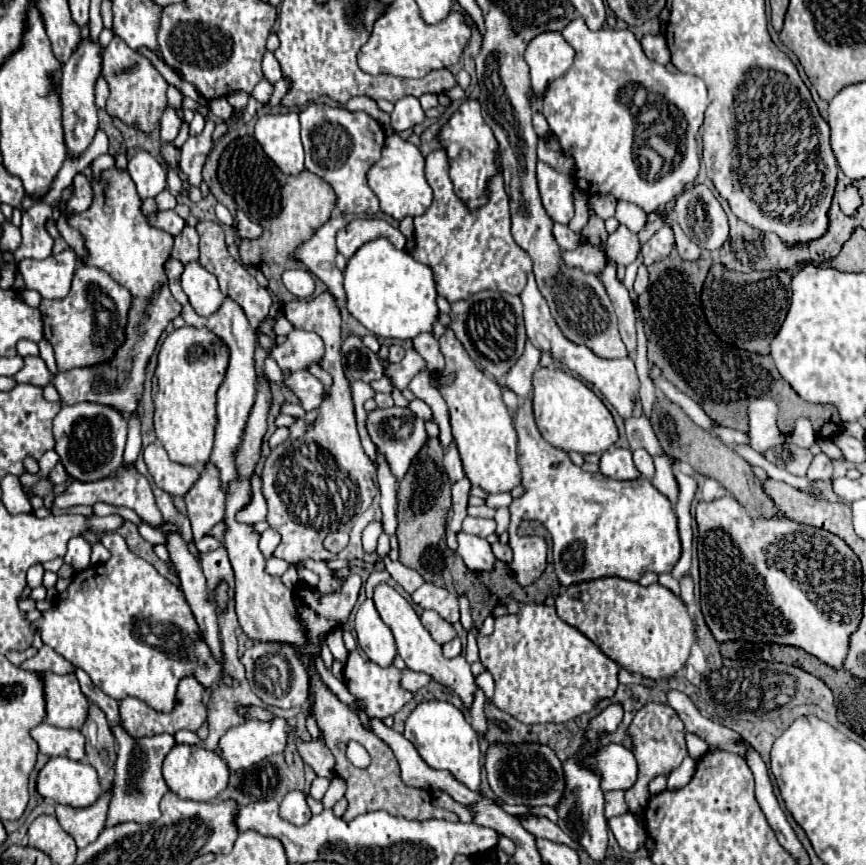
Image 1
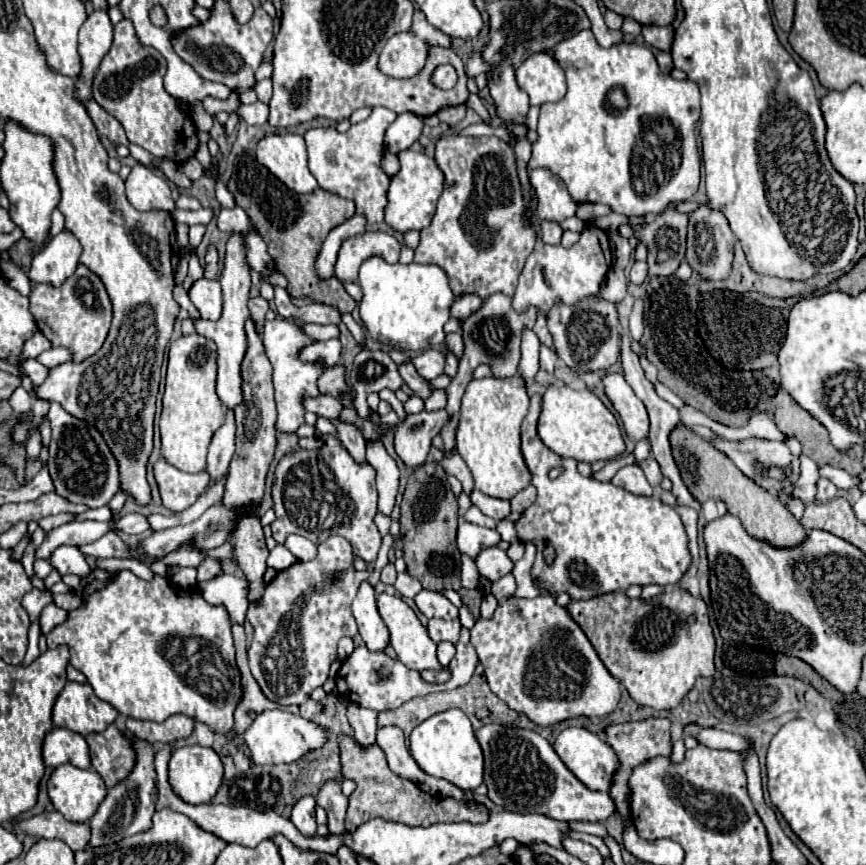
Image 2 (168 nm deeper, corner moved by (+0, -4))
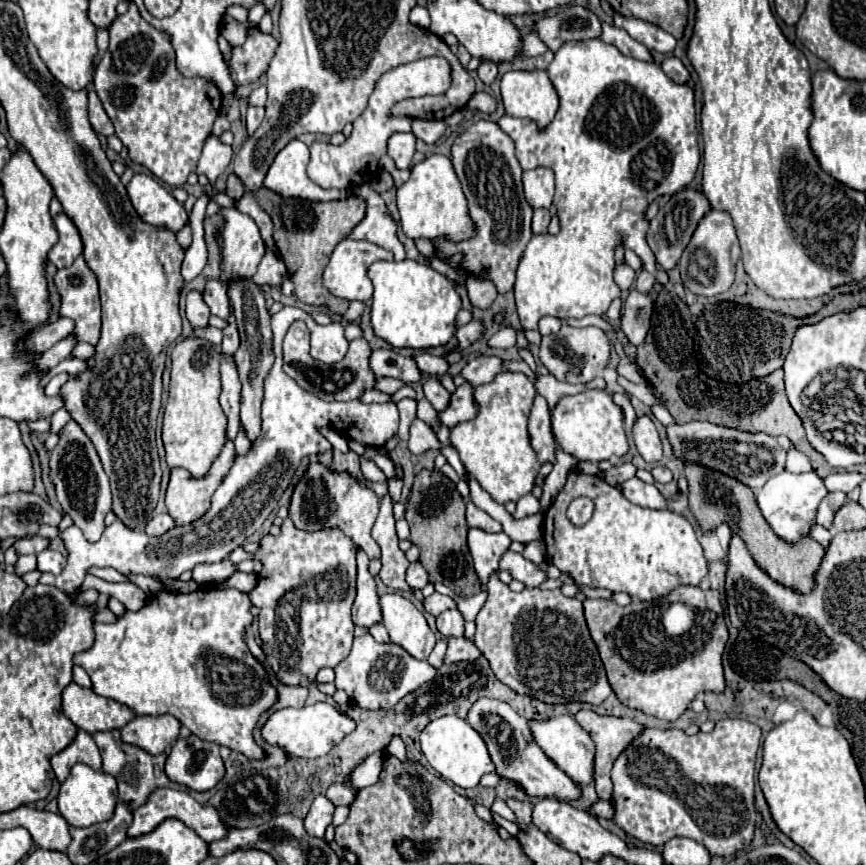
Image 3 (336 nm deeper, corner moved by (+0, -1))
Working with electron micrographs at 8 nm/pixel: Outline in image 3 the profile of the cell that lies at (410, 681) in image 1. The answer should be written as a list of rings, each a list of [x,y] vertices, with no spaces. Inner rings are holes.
[[[461,636],[461,638],[449,638],[449,648],[447,648],[447,656],[445,656],[445,664],[453,664],[459,660],[477,660],[481,656],[479,648],[475,646],[473,640]]]

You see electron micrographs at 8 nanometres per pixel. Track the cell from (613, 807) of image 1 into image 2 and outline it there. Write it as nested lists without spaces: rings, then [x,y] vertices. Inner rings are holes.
[[[489,723],[477,731],[485,755],[485,785],[489,799],[513,813],[541,813],[557,821],[605,821],[617,809],[609,793],[587,789],[559,759],[547,739],[527,729]]]

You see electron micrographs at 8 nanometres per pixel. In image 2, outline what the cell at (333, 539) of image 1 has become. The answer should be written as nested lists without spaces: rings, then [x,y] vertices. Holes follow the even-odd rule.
[[[331,534],[327,541],[317,547],[317,557],[313,561],[297,561],[267,585],[267,591],[259,605],[249,605],[247,619],[255,627],[251,647],[247,651],[249,667],[259,683],[263,695],[277,705],[303,705],[315,687],[321,687],[327,679],[329,665],[337,655],[337,643],[341,637],[355,637],[357,623],[351,613],[351,601],[357,595],[359,585],[367,579],[367,571],[357,573],[353,569],[353,549],[347,539]]]

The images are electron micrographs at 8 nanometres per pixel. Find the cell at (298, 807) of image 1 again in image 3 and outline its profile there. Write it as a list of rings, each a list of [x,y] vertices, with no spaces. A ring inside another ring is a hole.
[[[317,796],[313,800],[313,806],[305,818],[305,828],[311,836],[317,836],[317,838],[323,838],[325,836],[325,830],[327,826],[331,824],[333,820],[333,812],[335,812],[335,806],[333,802],[327,798],[327,796]]]

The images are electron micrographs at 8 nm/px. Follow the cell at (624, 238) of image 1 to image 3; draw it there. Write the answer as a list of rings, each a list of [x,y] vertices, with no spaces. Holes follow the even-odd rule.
[[[641,270],[641,272],[637,274],[635,288],[637,288],[641,294],[651,294],[653,284],[655,284],[655,278],[653,278],[653,276],[651,276],[647,270]]]

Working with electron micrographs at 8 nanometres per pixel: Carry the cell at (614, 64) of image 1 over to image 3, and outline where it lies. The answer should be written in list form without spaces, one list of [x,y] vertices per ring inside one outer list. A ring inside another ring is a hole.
[[[581,40],[563,44],[563,48],[555,52],[547,74],[559,96],[559,110],[545,132],[539,132],[535,122],[527,118],[503,115],[497,122],[513,139],[515,156],[521,168],[547,166],[555,172],[557,180],[555,206],[559,234],[533,236],[517,268],[515,302],[521,326],[529,330],[535,330],[539,318],[546,315],[560,319],[583,318],[587,314],[603,316],[611,300],[619,298],[619,286],[613,282],[613,252],[619,244],[641,256],[643,269],[652,273],[656,282],[662,286],[667,284],[667,272],[657,270],[656,258],[645,240],[649,228],[645,210],[657,196],[671,194],[667,190],[685,188],[693,180],[701,158],[697,146],[693,90],[667,78],[659,64],[623,56],[615,46],[605,44],[603,40]]]

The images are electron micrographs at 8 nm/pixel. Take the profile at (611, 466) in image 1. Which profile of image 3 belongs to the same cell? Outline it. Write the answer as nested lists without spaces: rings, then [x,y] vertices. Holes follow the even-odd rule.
[[[631,478],[627,482],[621,484],[621,492],[625,494],[625,498],[637,506],[643,508],[651,508],[651,510],[663,510],[669,508],[667,498],[657,490],[655,484],[645,484],[639,478]]]

